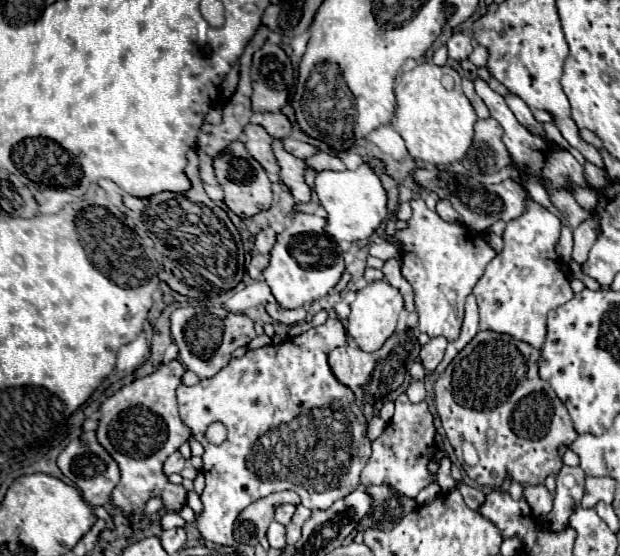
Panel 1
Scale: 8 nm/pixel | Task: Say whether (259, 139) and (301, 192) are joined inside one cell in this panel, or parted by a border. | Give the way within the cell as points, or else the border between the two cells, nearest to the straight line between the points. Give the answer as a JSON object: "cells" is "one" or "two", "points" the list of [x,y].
{"cells":"two","points":[[274,139],[272,141],[272,147],[274,150],[275,158],[277,159],[280,168],[280,175],[278,177]]}

